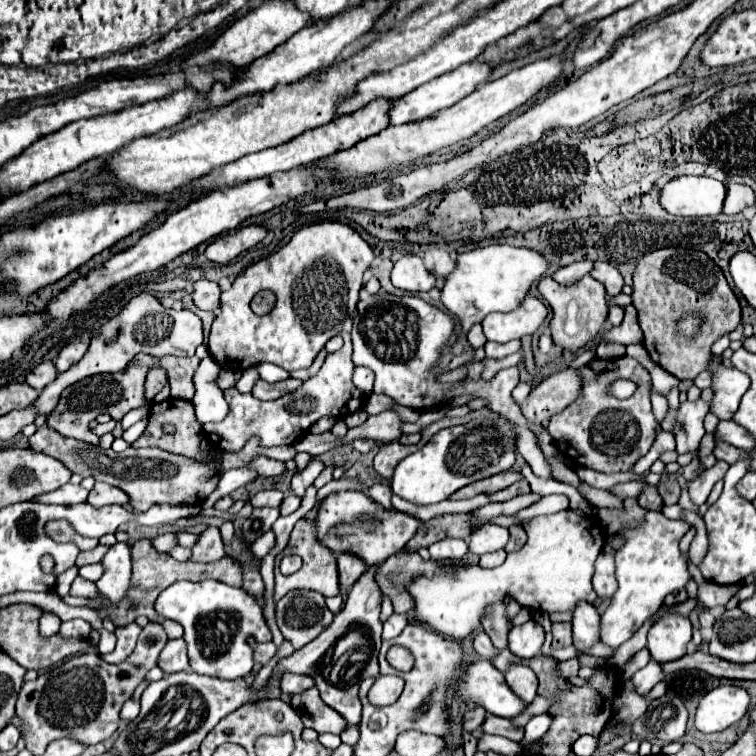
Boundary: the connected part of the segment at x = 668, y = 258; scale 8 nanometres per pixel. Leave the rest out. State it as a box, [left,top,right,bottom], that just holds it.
[632,248,740,380]

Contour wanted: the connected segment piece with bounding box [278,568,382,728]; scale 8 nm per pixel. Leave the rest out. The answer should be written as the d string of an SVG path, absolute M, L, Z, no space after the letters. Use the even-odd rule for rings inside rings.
M368 568L360 580L350 588L348 600L344 608L334 616L334 622L310 644L296 650L292 656L284 658L278 670L284 674L288 672L304 672L316 680L322 700L344 716L348 728L360 724L362 704L358 698L360 682L378 676L378 650L380 650L380 636L382 636L382 622L380 622L380 602L382 592L374 582L374 570Z

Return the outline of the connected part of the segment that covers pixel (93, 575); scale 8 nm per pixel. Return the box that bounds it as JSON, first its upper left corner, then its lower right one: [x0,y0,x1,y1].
[80,564,102,582]

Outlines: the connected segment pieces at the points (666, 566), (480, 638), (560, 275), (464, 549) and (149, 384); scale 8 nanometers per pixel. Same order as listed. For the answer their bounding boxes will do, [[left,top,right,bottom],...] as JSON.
[[600,510,692,648],[474,632,496,658],[552,260,594,284],[430,538,468,562],[146,366,168,400]]

